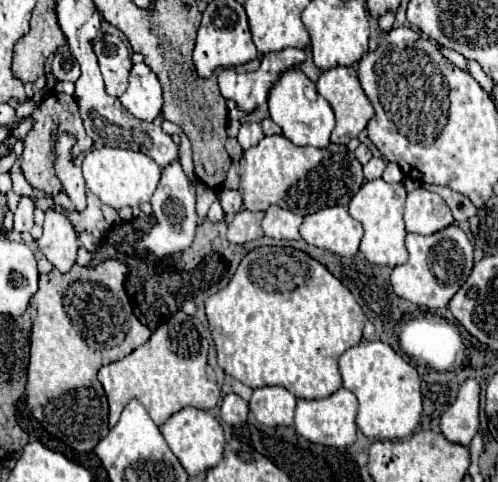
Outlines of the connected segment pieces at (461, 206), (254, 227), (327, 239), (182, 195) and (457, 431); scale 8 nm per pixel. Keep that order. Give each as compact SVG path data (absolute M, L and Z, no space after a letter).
M425 185L425 189L437 193L445 199L445 203L449 205L449 209L451 209L457 223L459 221L469 221L477 213L477 207L471 205L471 201L467 197L463 197L461 193L457 193L457 191L451 191L447 187L437 187L437 185Z
M239 211L235 215L235 219L229 223L227 227L227 239L231 243L249 243L253 239L261 239L263 231L261 231L261 221L263 221L265 213L253 213L253 211Z
M341 205L307 215L299 231L309 245L327 249L341 257L357 255L363 237L361 223L347 213L347 207Z
M179 163L163 169L161 183L159 183L159 187L157 187L153 199L151 199L151 207L153 207L155 223L139 239L137 249L151 253L155 259L161 259L161 257L167 257L167 255L173 255L173 253L179 253L179 251L187 251L191 247L193 239L195 239L197 213L195 213L195 191L189 185L189 179L183 173Z
M467 379L455 403L441 417L441 433L451 443L469 445L473 435L479 429L479 383L475 379Z

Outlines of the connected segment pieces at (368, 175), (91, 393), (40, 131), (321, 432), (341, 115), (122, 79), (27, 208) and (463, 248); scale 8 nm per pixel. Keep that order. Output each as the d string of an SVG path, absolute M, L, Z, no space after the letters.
M373 157L373 159L371 159L367 165L363 165L365 179L367 179L367 181L379 179L379 177L381 177L381 173L383 173L383 169L385 169L385 163L383 163L383 159L377 159L377 157Z
M103 261L97 267L81 267L81 265L73 265L73 269L69 273L59 273L57 269L53 269L49 275L41 275L39 277L39 291L35 293L35 297L31 299L31 305L37 309L37 319L33 319L33 329L31 329L31 357L29 357L29 367L27 367L27 405L33 413L33 417L57 439L61 439L63 443L67 443L69 447L73 447L75 451L93 451L95 445L107 435L107 397L103 393L101 397L101 383L97 381L97 371L113 361L119 361L123 357L127 357L133 349L137 349L139 345L143 345L149 337L151 337L151 329L141 325L139 319L133 315L131 303L125 295L123 289L123 281L127 275L127 267L119 261Z
M49 93L47 99L33 111L33 119L35 119L35 125L27 133L27 137L23 139L25 141L25 149L23 149L23 155L19 159L21 161L21 169L23 169L23 175L31 183L33 189L53 197L53 195L63 191L63 185L61 185L59 177L55 175L55 133L59 133L59 131L75 133L77 135L79 155L89 151L93 147L93 141L91 141L91 137L87 137L87 133L85 133L85 129L81 125L77 101L73 97L69 97L69 95L65 95L65 93Z
M341 387L331 397L325 397L325 399L313 399L313 401L297 399L295 431L311 443L345 449L355 443L355 433L357 433L355 415L357 415L357 397L345 387Z
M335 67L335 69L321 73L321 77L317 81L317 91L319 91L321 97L327 99L327 103L331 105L331 109L335 113L335 119L337 119L337 125L331 133L331 141L337 143L337 145L347 145L353 137L357 137L367 127L367 123L373 117L371 103L367 101L365 93L359 85L355 67Z
M103 33L93 41L93 51L99 59L99 69L103 73L107 93L121 97L127 89L127 77L131 71L127 45L119 37Z
M21 197L19 207L15 211L15 223L13 223L13 231L15 233L25 233L33 227L33 203L29 197Z
M449 225L447 229L441 229L439 233L427 237L409 233L405 245L409 251L409 259L405 265L393 269L391 273L393 291L399 297L425 309L447 307L453 295L459 291L459 287L467 281L473 267L473 247L467 235L457 225Z

